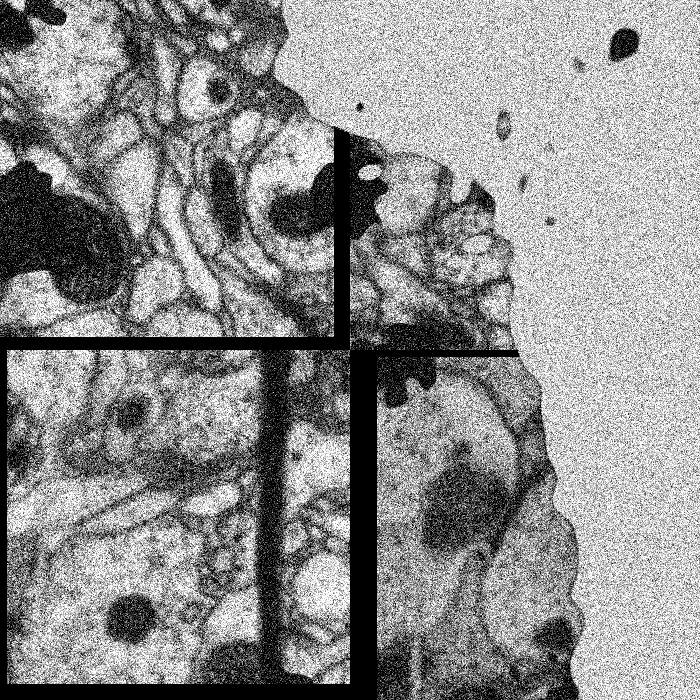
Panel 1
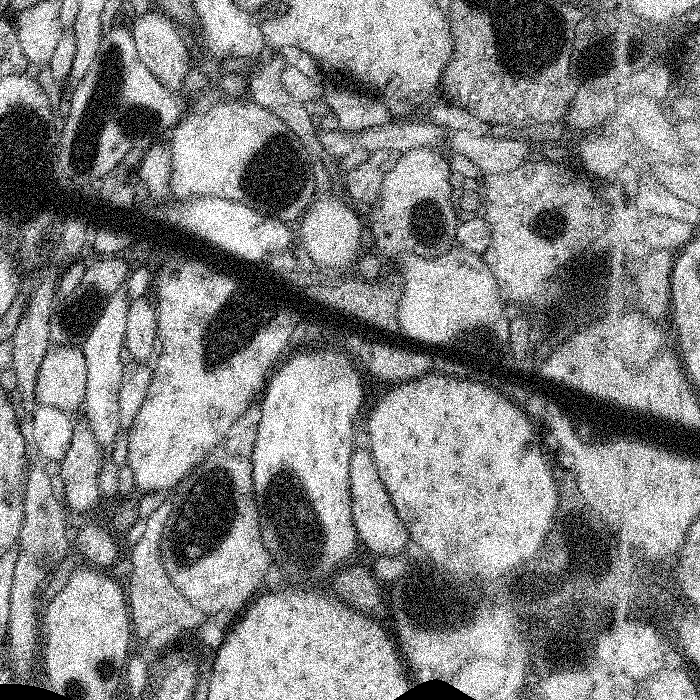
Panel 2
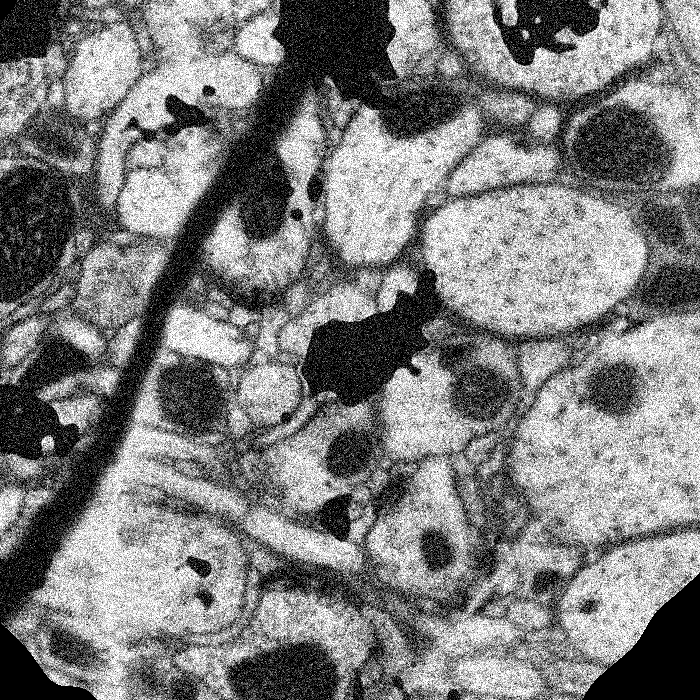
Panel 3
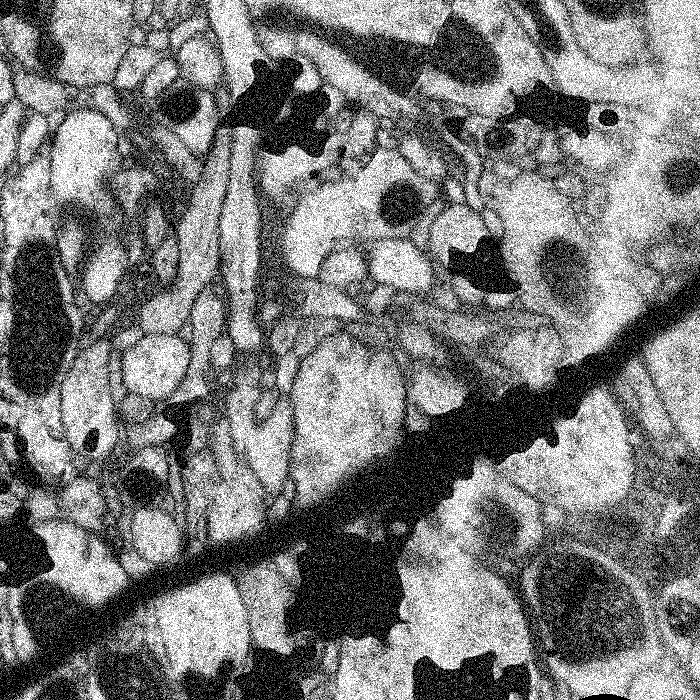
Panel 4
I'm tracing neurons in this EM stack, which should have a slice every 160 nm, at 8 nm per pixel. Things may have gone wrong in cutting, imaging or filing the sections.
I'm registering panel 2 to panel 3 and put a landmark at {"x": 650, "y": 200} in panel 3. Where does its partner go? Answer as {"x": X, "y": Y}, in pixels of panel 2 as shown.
{"x": 502, "y": 591}

